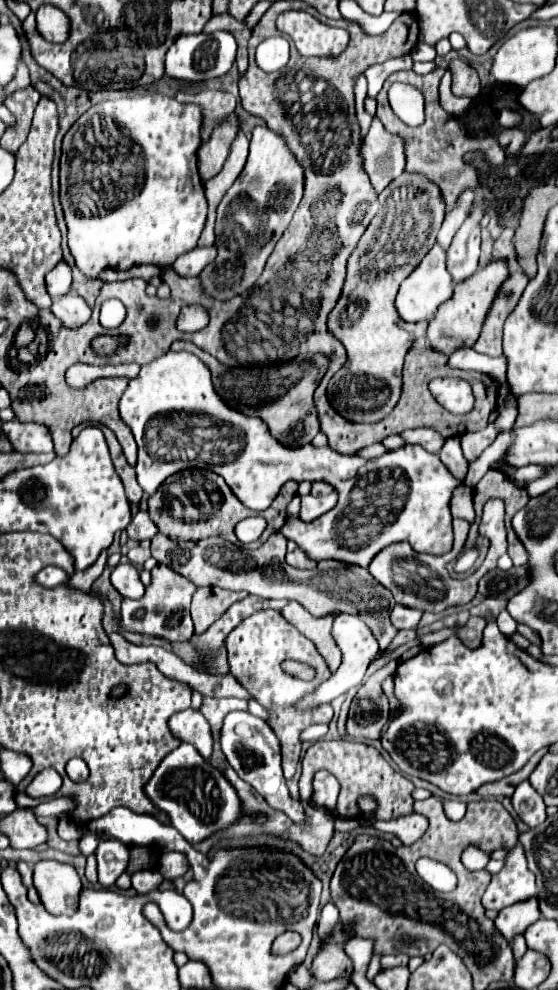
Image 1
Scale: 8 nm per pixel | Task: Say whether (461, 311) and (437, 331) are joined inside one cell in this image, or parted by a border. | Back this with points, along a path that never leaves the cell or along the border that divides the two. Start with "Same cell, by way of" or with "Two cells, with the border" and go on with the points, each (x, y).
Same cell, by way of (447, 322)

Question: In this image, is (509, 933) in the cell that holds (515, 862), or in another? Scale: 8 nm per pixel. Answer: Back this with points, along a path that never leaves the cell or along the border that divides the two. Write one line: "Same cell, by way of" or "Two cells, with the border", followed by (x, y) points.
Two cells, with the border (499, 911), (503, 910), (504, 908), (512, 907), (514, 904), (519, 904), (520, 902), (525, 902), (526, 900), (537, 898)

